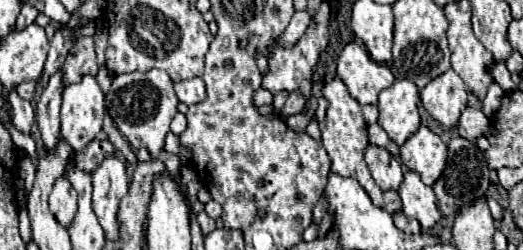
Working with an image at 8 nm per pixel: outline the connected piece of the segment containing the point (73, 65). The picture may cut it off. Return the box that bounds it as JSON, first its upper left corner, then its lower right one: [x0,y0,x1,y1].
[63,36,97,86]

